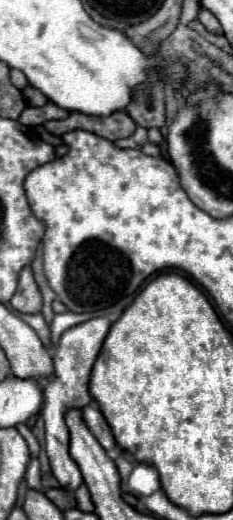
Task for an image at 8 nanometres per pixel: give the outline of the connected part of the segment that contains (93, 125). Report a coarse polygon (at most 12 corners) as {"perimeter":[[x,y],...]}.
{"perimeter":[[126,111],[110,117],[70,113],[46,121],[52,135],[86,129],[108,141],[130,137],[136,123]]}

